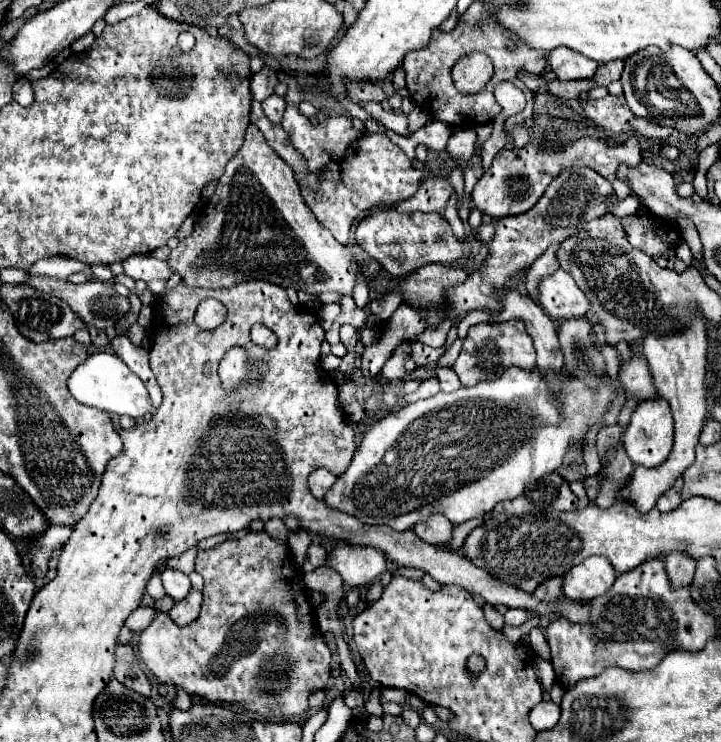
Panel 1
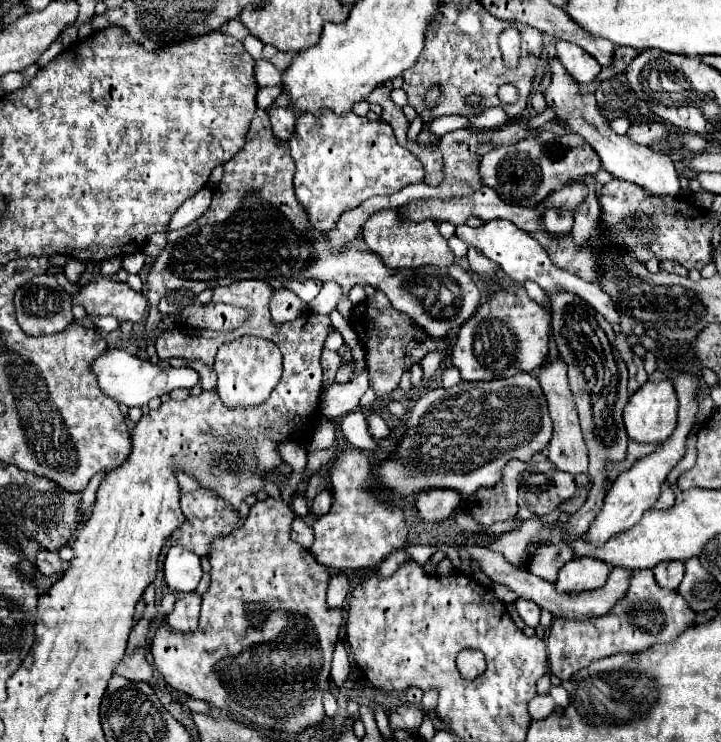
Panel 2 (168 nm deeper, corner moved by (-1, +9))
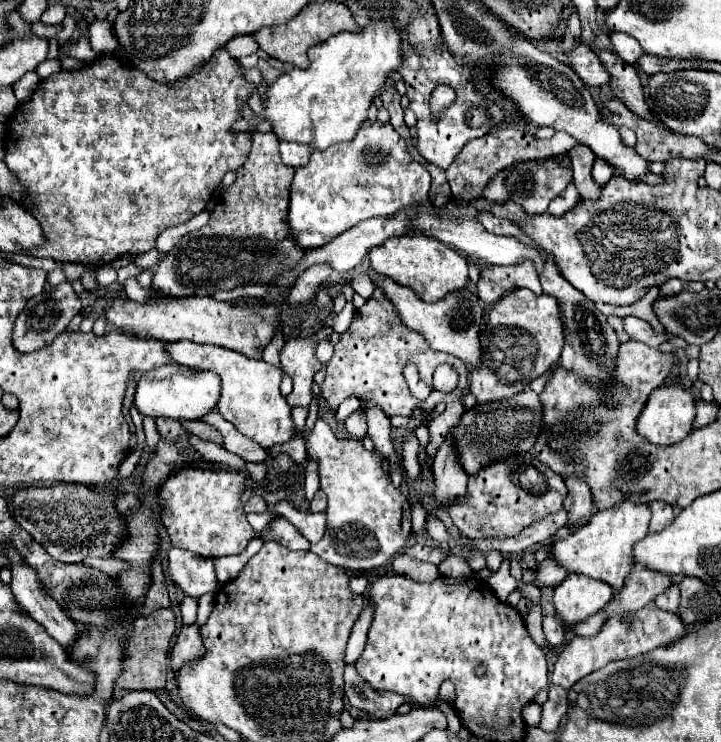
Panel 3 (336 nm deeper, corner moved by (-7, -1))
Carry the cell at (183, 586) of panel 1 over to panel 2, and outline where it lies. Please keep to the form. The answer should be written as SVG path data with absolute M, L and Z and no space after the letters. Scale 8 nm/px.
M171 546L165 558L165 582L171 592L193 592L201 580L201 562L199 556L181 548Z

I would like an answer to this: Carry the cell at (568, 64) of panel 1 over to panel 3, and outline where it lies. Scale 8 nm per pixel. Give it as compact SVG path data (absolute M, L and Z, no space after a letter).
M577 46L569 54L569 66L579 74L579 78L589 86L603 86L609 82L609 72L597 52L593 52L587 46Z

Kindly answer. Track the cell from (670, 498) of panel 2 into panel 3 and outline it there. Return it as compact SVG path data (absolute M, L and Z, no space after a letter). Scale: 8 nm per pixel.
M651 502L651 522L649 522L649 532L661 532L665 526L669 526L675 516L673 516L673 506L663 504L663 502Z

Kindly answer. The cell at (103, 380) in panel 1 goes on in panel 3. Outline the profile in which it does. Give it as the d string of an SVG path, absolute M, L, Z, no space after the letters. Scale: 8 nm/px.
M163 364L155 370L149 370L147 376L141 376L135 388L135 408L143 416L151 418L169 418L175 422L193 422L207 416L219 402L221 396L221 378L207 372L191 372L187 366Z

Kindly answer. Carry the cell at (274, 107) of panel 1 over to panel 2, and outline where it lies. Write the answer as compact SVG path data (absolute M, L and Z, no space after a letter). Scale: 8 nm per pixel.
M271 106L267 112L269 112L269 118L271 118L271 128L273 128L275 136L281 138L281 140L289 140L289 136L293 134L293 128L295 128L293 110Z

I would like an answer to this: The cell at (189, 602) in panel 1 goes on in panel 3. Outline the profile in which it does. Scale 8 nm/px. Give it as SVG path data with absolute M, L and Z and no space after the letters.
M197 624L183 626L179 632L179 638L171 650L173 672L177 674L185 664L201 660L203 654L205 654L205 648L203 648L203 642L199 636L199 626Z

